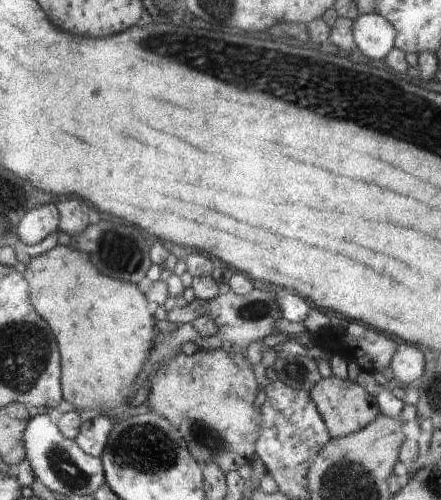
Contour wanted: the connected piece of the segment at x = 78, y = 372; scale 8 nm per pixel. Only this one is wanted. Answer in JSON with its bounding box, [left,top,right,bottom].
[23,246,157,410]

